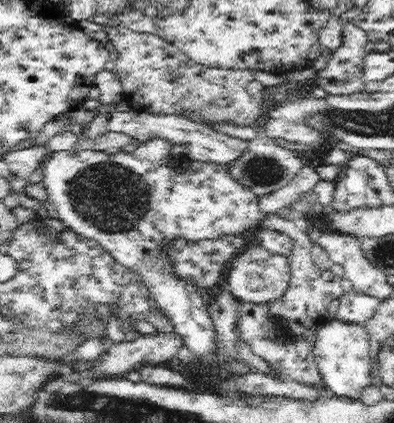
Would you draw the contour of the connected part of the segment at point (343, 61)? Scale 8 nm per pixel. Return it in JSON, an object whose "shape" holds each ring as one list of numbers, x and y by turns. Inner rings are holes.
{"shape":[[344,20,341,22,343,28,343,42,337,49,331,50,331,57,324,70,314,73,313,83,322,86,330,96,352,95,366,92,370,87,363,80,363,62,367,53,364,46,369,42,369,37,364,30,360,29,353,21]]}

